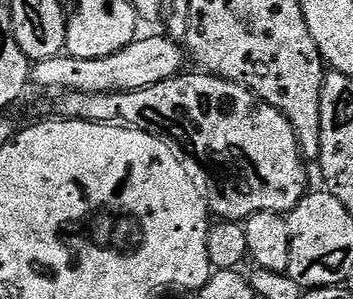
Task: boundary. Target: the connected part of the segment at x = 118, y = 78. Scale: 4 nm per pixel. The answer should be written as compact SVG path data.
M153 34L150 38L138 36L131 44L127 44L127 48L119 48L119 52L103 56L99 60L58 56L32 63L32 85L42 86L45 90L53 90L52 92L73 91L91 94L118 94L139 88L151 88L151 84L159 84L163 80L173 78L182 73L187 66L185 51L172 38L161 34Z

